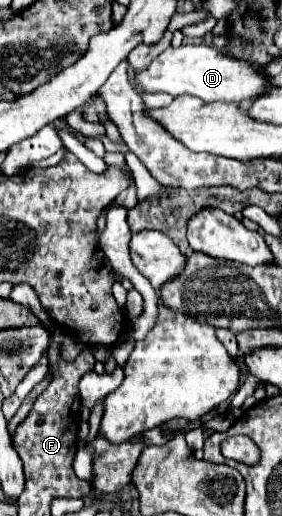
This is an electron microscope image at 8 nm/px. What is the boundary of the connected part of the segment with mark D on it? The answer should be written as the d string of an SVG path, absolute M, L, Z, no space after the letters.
M181 45L177 49L169 47L159 57L155 57L149 67L135 71L133 83L143 91L163 91L173 97L187 93L201 97L203 101L225 103L241 103L257 93L263 93L265 89L265 79L255 65L227 57L211 45Z

